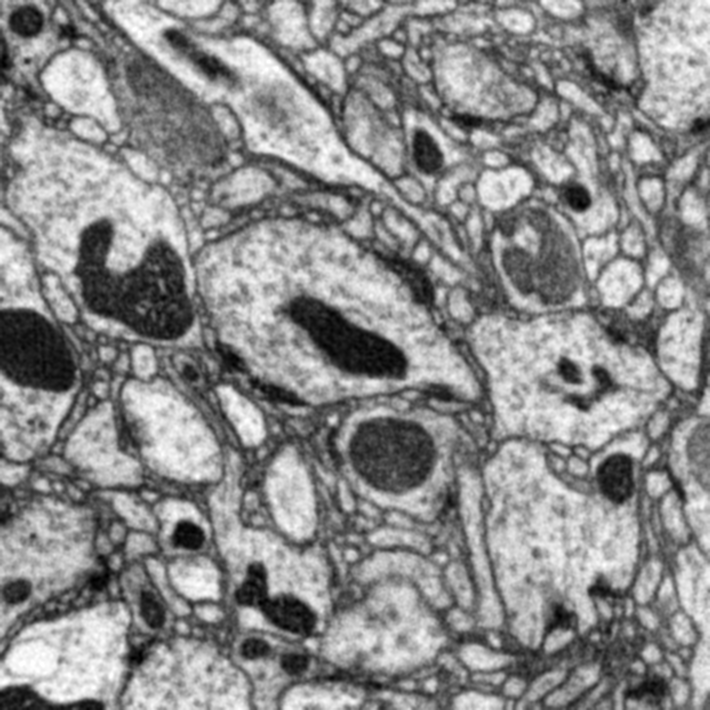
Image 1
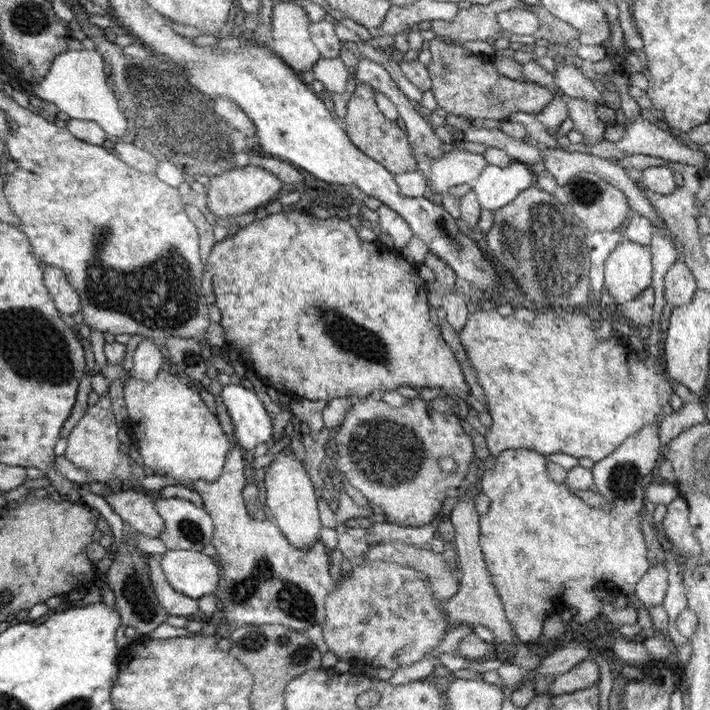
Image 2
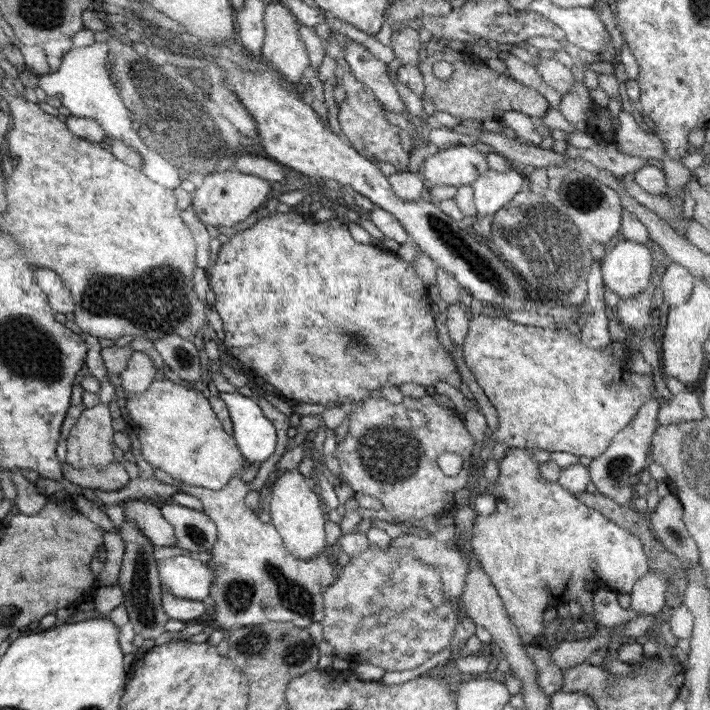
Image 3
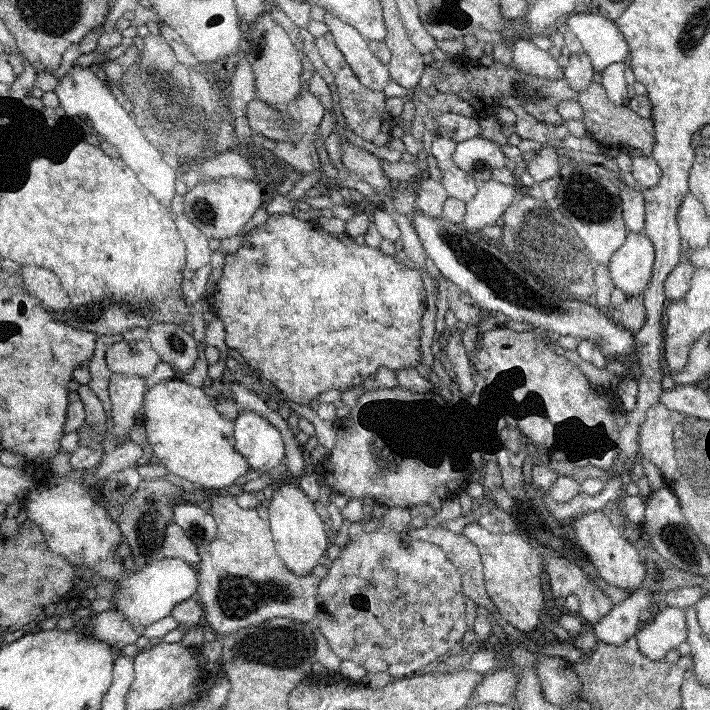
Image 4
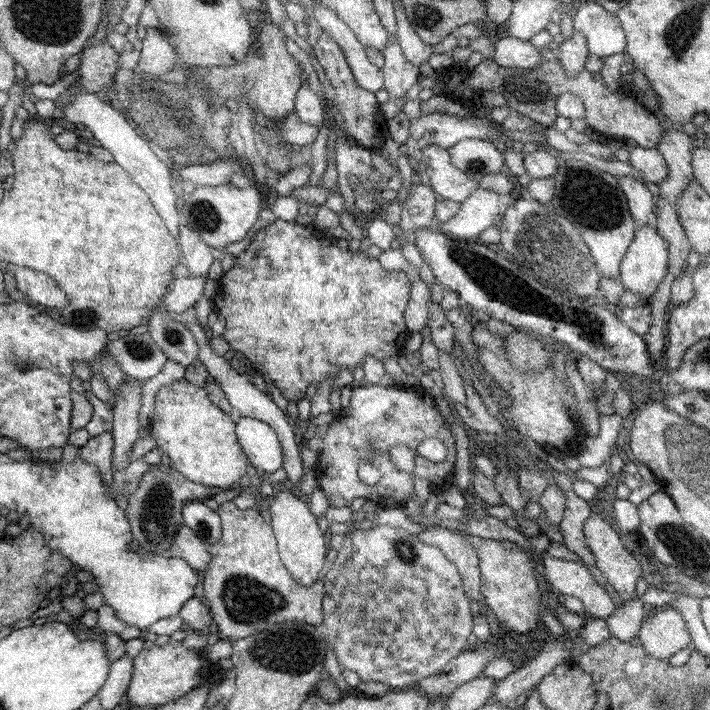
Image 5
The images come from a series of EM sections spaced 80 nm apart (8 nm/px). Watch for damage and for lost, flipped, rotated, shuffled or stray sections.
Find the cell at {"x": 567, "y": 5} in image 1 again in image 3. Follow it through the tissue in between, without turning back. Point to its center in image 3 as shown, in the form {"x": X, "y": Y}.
{"x": 583, "y": 28}

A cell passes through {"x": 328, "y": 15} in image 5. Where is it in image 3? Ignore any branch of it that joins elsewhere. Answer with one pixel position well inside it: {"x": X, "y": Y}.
{"x": 365, "y": 65}

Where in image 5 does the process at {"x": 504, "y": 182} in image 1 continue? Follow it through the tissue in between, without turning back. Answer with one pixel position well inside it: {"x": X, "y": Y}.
{"x": 478, "y": 213}

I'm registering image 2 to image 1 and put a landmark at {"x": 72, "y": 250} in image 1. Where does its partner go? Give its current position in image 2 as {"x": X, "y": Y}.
{"x": 77, "y": 243}

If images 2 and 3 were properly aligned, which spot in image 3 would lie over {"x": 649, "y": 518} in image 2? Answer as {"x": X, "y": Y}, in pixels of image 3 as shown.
{"x": 644, "y": 516}

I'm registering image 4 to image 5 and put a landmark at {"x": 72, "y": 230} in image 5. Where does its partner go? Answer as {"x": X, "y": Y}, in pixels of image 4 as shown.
{"x": 73, "y": 227}

